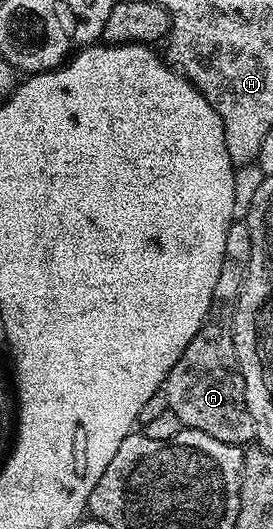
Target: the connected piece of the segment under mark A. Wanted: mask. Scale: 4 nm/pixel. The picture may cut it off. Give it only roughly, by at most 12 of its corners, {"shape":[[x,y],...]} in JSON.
{"shape":[[246,222],[201,329],[169,369],[167,409],[188,431],[255,439],[233,333],[251,256]]}

